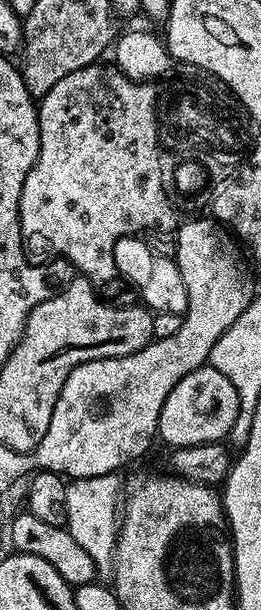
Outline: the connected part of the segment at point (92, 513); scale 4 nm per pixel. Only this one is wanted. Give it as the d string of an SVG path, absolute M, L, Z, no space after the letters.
M115 473L73 478L66 486L66 528L76 543L91 556L95 570L109 576L113 572L114 549L118 542L122 479Z

